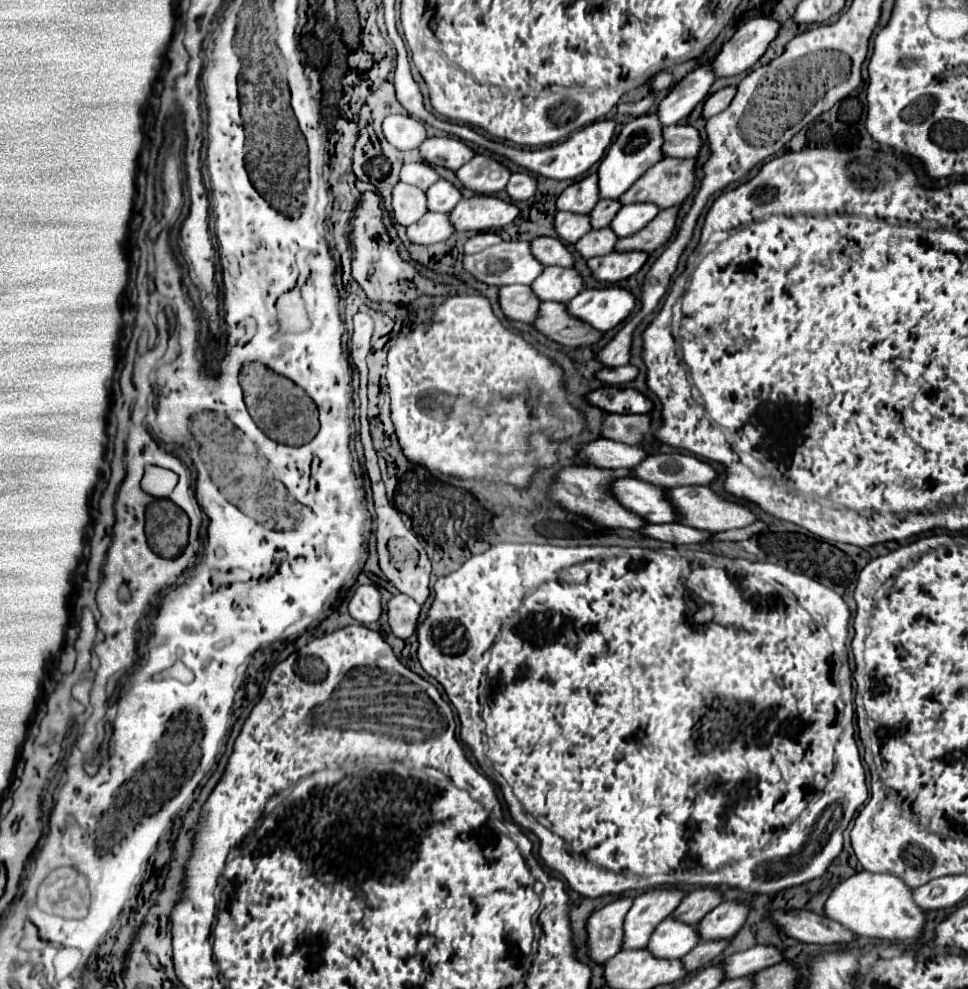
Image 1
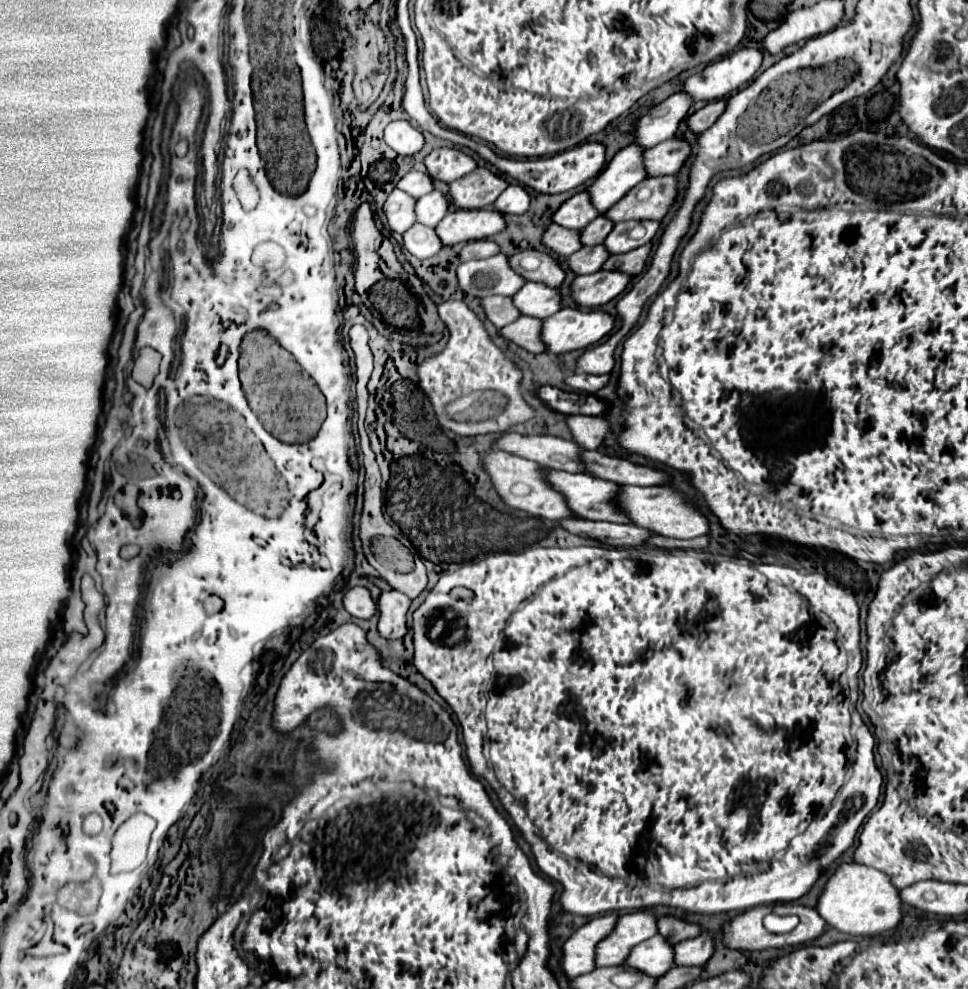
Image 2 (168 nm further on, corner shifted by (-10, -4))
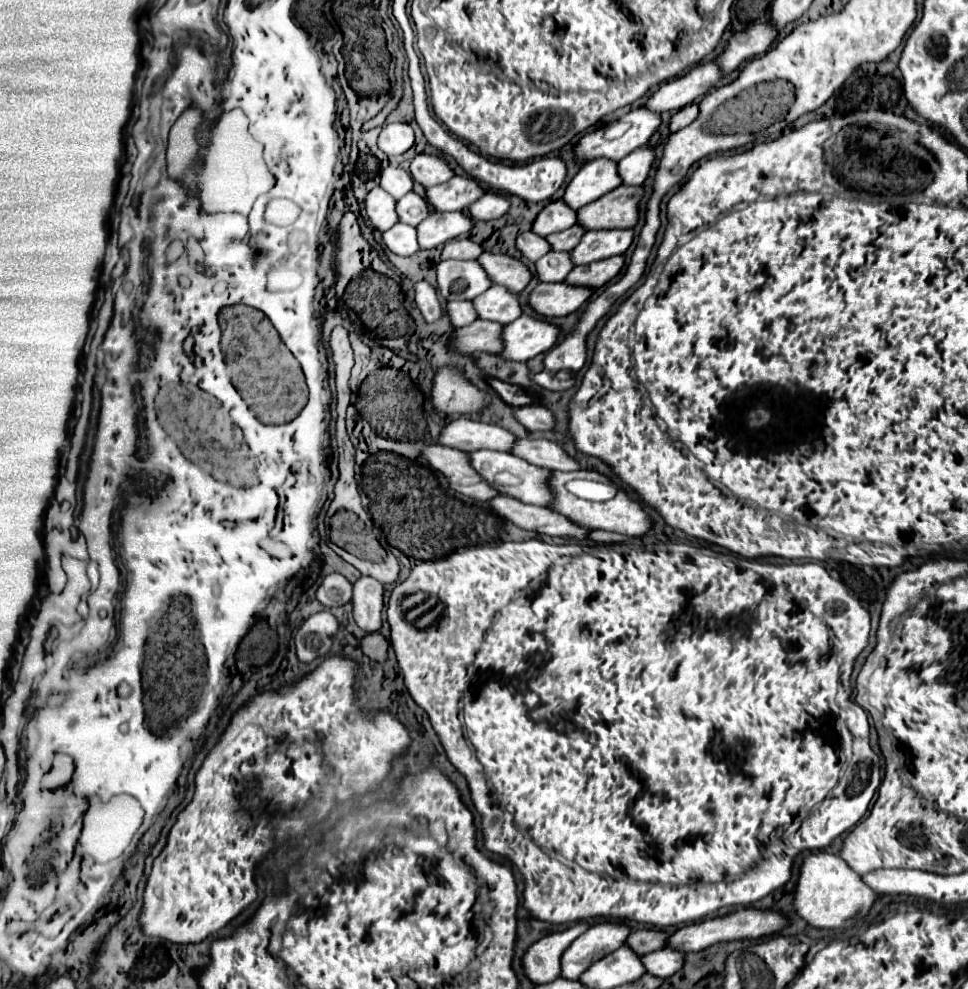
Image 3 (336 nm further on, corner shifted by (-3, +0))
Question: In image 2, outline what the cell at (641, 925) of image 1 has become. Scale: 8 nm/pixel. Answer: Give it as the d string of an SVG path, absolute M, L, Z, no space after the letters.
M648 910L620 916L616 928L598 944L598 966L616 966L626 960L630 950L658 934L658 918Z

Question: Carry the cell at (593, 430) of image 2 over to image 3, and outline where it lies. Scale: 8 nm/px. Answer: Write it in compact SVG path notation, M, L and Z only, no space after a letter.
M539 404L513 408L513 418L519 424L523 424L529 432L533 432L533 430L551 430L555 426L551 410L539 406Z

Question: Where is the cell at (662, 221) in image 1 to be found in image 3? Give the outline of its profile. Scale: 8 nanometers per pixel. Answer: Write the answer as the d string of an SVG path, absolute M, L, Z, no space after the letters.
M615 256L609 260L599 260L587 266L575 266L567 278L563 280L569 286L585 286L585 288L601 288L623 268L623 256Z

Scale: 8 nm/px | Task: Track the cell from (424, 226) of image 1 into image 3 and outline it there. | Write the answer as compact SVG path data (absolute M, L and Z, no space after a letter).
M397 222L393 228L383 232L381 238L383 238L385 248L397 256L413 256L419 250L415 228L401 222Z

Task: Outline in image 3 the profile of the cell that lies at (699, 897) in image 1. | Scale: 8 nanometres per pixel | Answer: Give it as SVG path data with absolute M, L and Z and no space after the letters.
M635 930L625 940L625 946L629 946L637 956L643 956L653 950L661 950L663 938L667 938L667 934L659 930Z

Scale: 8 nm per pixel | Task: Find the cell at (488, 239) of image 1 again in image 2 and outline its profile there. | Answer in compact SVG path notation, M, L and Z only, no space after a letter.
M474 240L462 248L460 258L462 260L478 260L478 258L490 258L498 252L500 252L500 246L494 240Z

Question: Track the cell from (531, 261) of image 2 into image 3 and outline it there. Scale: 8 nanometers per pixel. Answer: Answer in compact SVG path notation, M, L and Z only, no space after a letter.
M483 252L477 258L477 262L493 284L505 286L511 292L521 292L531 280L531 270L523 262L519 262L511 256Z

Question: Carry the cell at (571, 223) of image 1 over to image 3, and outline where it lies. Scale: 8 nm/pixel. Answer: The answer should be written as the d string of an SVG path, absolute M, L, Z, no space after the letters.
M531 230L529 232L523 232L517 236L515 240L515 248L521 252L521 256L529 262L537 262L543 254L547 254L551 248L547 246L547 240L545 238L539 238L537 234L533 234Z

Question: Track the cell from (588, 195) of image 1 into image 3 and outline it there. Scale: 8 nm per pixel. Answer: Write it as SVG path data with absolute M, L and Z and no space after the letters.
M563 200L557 202L549 202L535 218L533 228L535 234L539 236L549 236L553 232L561 232L567 230L575 224L575 210L571 210L569 206L563 206Z

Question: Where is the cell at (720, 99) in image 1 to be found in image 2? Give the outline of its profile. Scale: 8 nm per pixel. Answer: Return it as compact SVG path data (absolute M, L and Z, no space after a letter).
M726 100L708 102L702 110L694 112L694 114L688 118L690 130L694 130L694 132L704 132L704 130L708 130L708 128L720 118L720 114L722 114L724 110L726 110Z

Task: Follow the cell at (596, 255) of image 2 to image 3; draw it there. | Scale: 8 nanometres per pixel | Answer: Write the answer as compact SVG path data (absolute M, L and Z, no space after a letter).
M547 252L535 262L535 278L539 282L561 282L571 272L569 252Z

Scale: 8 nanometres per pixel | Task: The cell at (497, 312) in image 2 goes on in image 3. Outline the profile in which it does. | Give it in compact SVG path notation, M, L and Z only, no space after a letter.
M457 300L457 302L447 302L445 306L445 316L449 318L451 326L467 326L475 320L475 310L471 310L469 300Z

